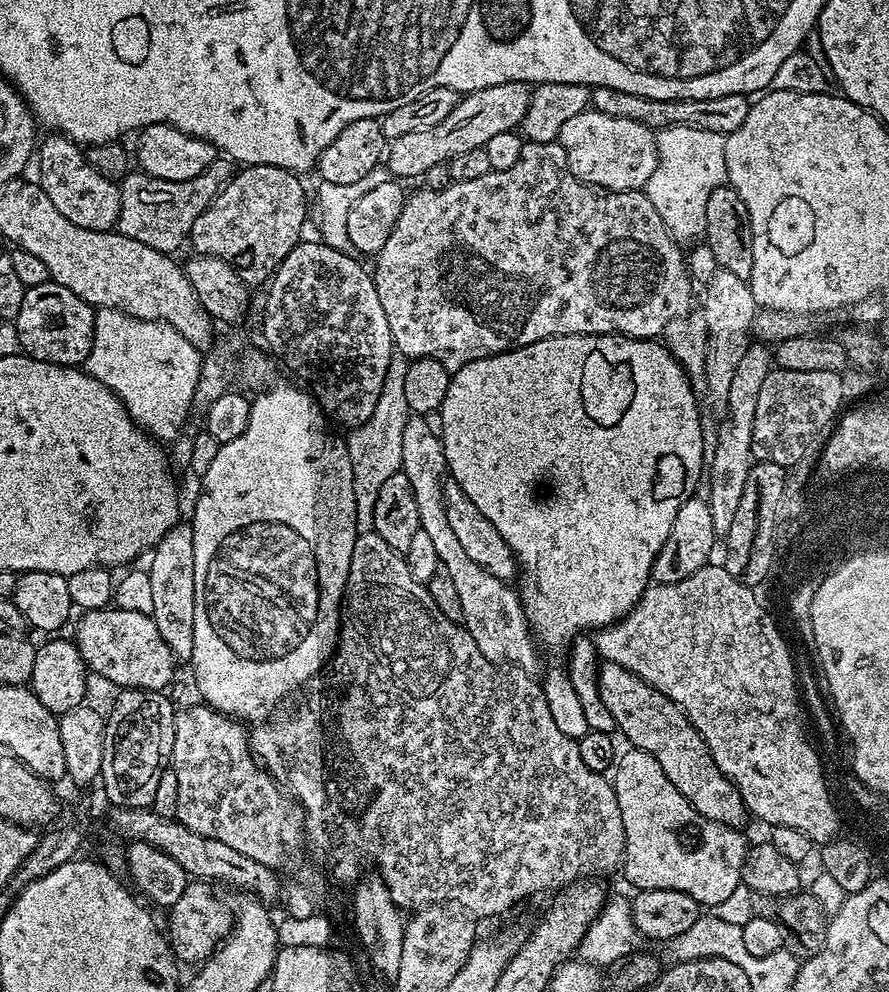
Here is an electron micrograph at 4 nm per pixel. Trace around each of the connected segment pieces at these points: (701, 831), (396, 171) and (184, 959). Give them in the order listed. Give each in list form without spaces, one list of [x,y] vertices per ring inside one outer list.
[[[637,748],[628,750],[625,756],[623,753],[614,765],[614,787],[616,789],[616,797],[618,798],[618,810],[622,810],[622,826],[624,827],[624,862],[622,873],[624,872],[625,878],[630,883],[640,884],[636,886],[692,886],[688,884],[704,884],[702,900],[705,905],[724,904],[736,891],[741,891],[742,881],[740,875],[744,869],[744,859],[750,847],[749,841],[744,841],[743,835],[745,833],[739,828],[731,828],[725,824],[719,824],[702,814],[698,814],[698,810],[694,810],[694,806],[690,806],[690,802],[686,802],[686,798],[682,798],[682,794],[678,794],[674,782],[670,782],[670,778],[666,778],[666,774],[662,774],[662,766],[658,766],[658,762],[654,762],[654,758],[650,754],[646,754]]]
[[[506,82],[498,86],[486,86],[482,90],[461,95],[458,106],[430,130],[414,130],[391,141],[386,152],[386,167],[393,177],[416,176],[423,178],[430,166],[447,164],[465,150],[483,148],[490,138],[503,132],[519,129],[522,118],[530,106],[532,88],[524,82]]]
[[[193,879],[182,890],[178,902],[174,902],[172,908],[167,909],[168,928],[166,924],[166,935],[168,944],[172,948],[172,953],[176,955],[177,961],[181,965],[199,965],[208,959],[232,932],[234,923],[234,912],[227,908],[222,901],[216,897],[216,892],[211,883]]]

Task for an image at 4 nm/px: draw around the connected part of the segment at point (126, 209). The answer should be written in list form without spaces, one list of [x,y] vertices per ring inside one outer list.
[[[217,158],[213,164],[206,166],[206,170],[202,170],[202,174],[198,174],[198,178],[186,178],[186,182],[170,182],[148,176],[139,170],[129,171],[118,184],[120,209],[115,231],[121,232],[126,238],[134,238],[134,242],[142,242],[142,246],[150,246],[159,252],[175,253],[175,248],[191,237],[194,222],[198,222],[198,214],[202,214],[202,210],[214,202],[233,175],[233,161],[227,158]]]

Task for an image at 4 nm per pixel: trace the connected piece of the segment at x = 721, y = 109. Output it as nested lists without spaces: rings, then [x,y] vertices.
[[[592,88],[590,104],[595,111],[610,114],[610,118],[630,118],[630,122],[642,122],[642,126],[653,130],[670,126],[690,126],[694,130],[710,130],[727,134],[742,126],[750,107],[750,100],[748,96],[742,94],[726,94],[722,98],[702,98],[701,100],[659,100],[642,98],[642,94],[626,94],[626,90]]]

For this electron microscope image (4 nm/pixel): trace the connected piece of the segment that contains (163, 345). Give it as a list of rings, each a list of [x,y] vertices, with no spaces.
[[[113,308],[95,309],[94,338],[92,349],[86,361],[86,371],[102,386],[106,386],[124,404],[137,428],[144,429],[157,442],[171,442],[185,431],[188,411],[193,411],[192,399],[196,393],[196,383],[200,373],[201,349],[194,347],[174,326],[157,320],[143,320],[128,316]]]

